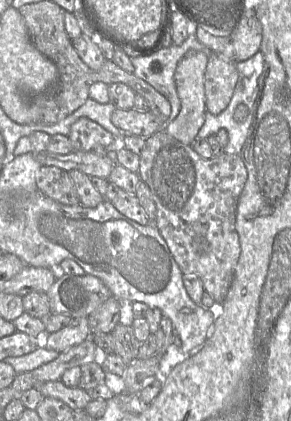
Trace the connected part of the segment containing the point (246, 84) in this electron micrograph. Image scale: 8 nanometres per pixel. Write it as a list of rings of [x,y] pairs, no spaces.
[[[259,50],[251,58],[236,63],[238,80],[229,105],[218,115],[213,115],[206,111],[204,124],[197,134],[198,138],[206,139],[211,135],[216,135],[219,129],[226,129],[228,132],[228,144],[225,146],[225,153],[240,154],[240,151],[249,135],[249,129],[252,125],[253,105],[257,98],[257,84],[258,79],[263,72],[263,66],[264,57],[261,50]]]

